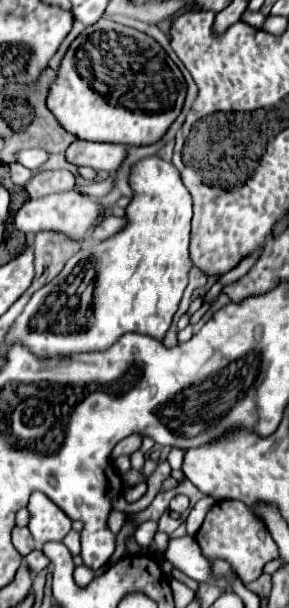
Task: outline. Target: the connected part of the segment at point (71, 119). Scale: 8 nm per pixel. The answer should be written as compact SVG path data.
M102 17L96 25L86 27L64 55L58 77L50 87L48 109L54 113L58 123L78 139L122 145L150 145L160 141L182 113L186 89L188 87L182 71L152 37Z

